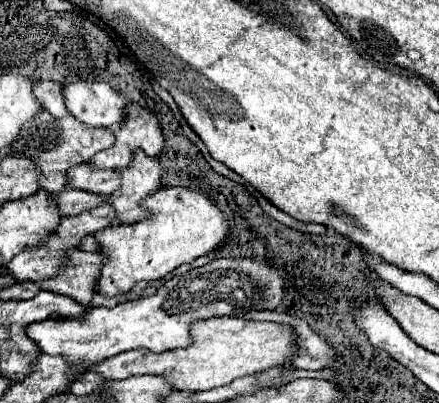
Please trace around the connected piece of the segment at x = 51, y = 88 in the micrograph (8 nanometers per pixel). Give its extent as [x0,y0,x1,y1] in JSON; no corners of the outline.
[33,82,67,116]

